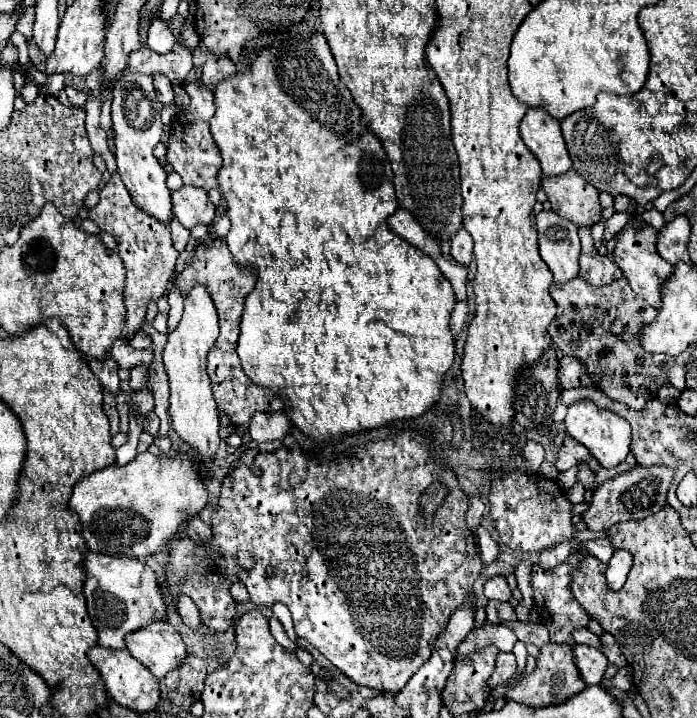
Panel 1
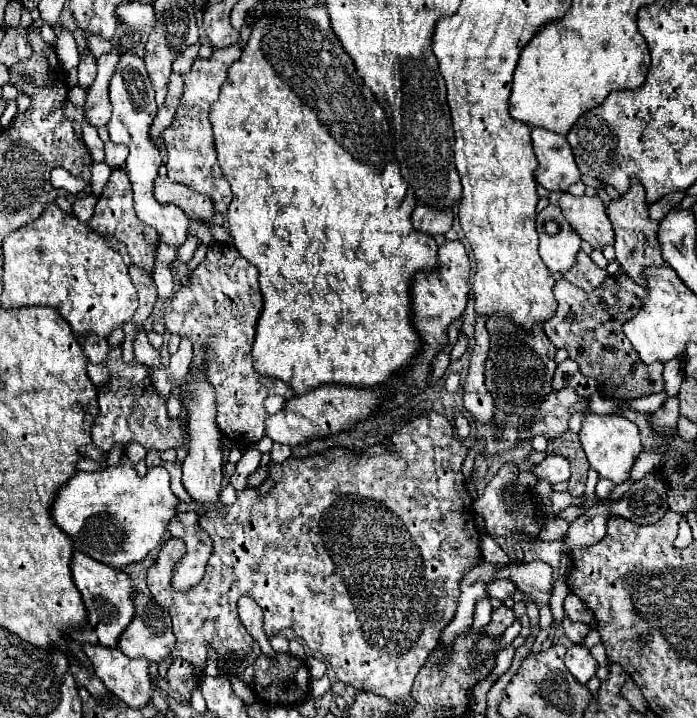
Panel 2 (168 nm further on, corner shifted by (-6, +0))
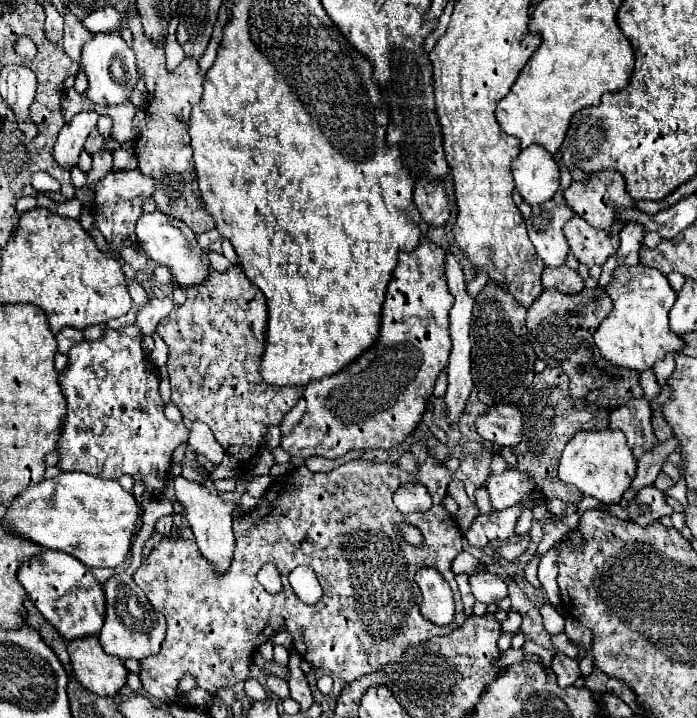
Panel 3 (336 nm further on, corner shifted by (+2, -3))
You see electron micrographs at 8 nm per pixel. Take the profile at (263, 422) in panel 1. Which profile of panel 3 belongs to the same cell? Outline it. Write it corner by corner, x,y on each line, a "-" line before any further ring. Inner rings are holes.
421,236
421,242
411,252
401,252
387,286
385,302
381,308
381,328
377,342
357,356
349,366
341,368
333,376
313,380
305,386
303,396
283,416
281,422
281,448
297,458
339,458
357,448
397,448
417,428
427,410
429,398
437,376
447,370
451,354
449,338
449,310
451,292
447,290
447,278
443,274
443,248

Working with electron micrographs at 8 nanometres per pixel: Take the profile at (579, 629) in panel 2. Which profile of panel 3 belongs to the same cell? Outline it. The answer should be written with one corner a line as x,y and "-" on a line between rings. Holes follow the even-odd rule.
543,604
539,612
541,612
541,616
543,616
543,626
545,626
545,630
547,630
551,636
563,632
565,620
557,614
557,610
555,610
551,604

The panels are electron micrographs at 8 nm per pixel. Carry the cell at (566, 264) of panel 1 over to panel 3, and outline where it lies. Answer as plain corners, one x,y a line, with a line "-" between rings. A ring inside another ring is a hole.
553,200
533,208
531,218
527,220
527,232
537,250
537,256
547,266
563,266
569,252
567,240
563,236
563,224
573,216
575,212
569,206
557,204

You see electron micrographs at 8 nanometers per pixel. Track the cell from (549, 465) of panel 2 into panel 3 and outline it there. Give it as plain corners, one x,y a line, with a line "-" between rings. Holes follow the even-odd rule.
507,470
503,474
491,474
485,488
491,500
493,512
499,512
525,500
535,486
531,478
527,478
523,472

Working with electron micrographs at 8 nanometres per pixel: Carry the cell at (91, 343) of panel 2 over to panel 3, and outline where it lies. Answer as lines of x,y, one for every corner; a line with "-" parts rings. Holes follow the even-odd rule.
63,328
55,338
57,338
59,352
67,354
67,350
71,350
71,346
75,346
75,342
83,340
83,332
75,330
75,328

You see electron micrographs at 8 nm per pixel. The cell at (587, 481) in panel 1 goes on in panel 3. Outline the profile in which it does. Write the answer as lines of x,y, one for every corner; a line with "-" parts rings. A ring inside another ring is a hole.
545,368
541,374
535,374
533,384
519,398
517,406
523,414
523,436
517,446
513,446
517,456
517,470
533,478
535,488
549,500
559,498
563,502
577,504
581,502
581,492
575,486
567,486
557,478
557,462
567,446
567,442
581,430
604,430
607,428
607,410
599,410
587,402
573,402
569,398
569,378
559,368

